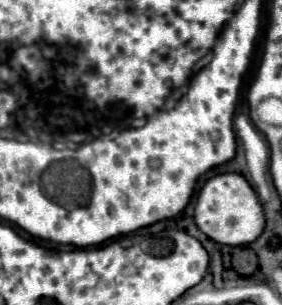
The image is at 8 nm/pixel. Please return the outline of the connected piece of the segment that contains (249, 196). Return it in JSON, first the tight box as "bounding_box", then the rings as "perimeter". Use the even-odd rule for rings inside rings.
{"bounding_box":[193,172,265,246],"perimeter":[[[235,172],[219,174],[205,182],[205,186],[197,196],[193,218],[203,234],[207,234],[211,240],[225,246],[251,244],[263,232],[263,226],[265,226],[263,208],[259,204],[255,190],[241,174],[235,174]]]}

